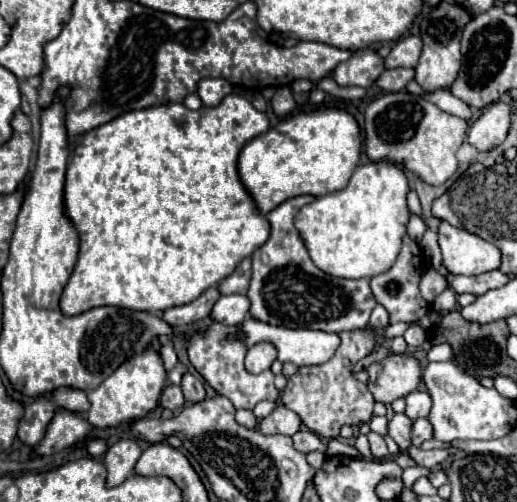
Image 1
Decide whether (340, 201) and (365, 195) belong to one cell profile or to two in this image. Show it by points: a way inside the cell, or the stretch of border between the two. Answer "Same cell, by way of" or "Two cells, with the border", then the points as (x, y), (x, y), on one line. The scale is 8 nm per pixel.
Same cell, by way of (353, 198)

